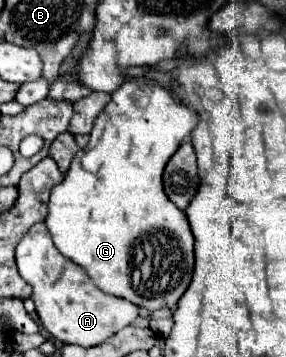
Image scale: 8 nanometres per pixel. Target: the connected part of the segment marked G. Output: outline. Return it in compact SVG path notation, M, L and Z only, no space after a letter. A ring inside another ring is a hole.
M136 78L126 80L98 114L86 148L74 156L64 180L50 192L46 224L56 248L86 268L98 288L150 312L164 306L174 308L192 280L194 234L186 214L170 204L162 186L162 174L170 156L192 134L196 124L198 114L176 100L162 84L138 82L136 88ZM156 230L170 232L178 240L184 260L170 270L170 276L162 276L158 286L146 286L142 294L132 286L132 244L136 238Z

